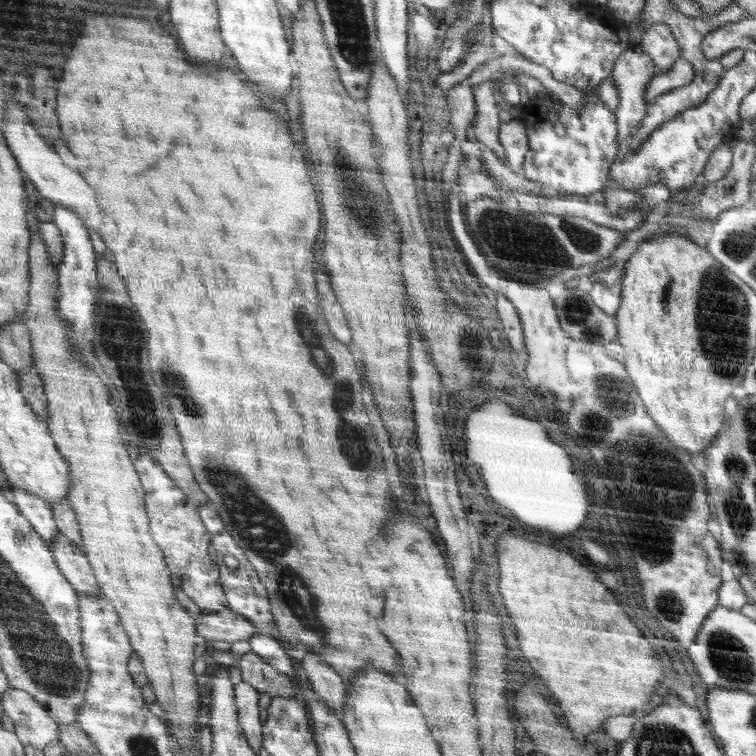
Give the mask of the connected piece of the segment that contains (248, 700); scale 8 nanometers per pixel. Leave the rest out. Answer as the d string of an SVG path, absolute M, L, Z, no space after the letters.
M244 682L236 684L235 688L236 706L239 707L239 724L243 728L244 738L248 740L252 750L256 750L256 754L258 754L258 750L263 745L263 725L258 710L260 692L254 686Z

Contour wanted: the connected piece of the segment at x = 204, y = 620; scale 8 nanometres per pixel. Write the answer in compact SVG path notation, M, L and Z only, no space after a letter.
M228 608L196 617L196 633L200 633L202 639L234 643L238 640L248 641L248 638L258 634L258 629L244 615L232 614Z

